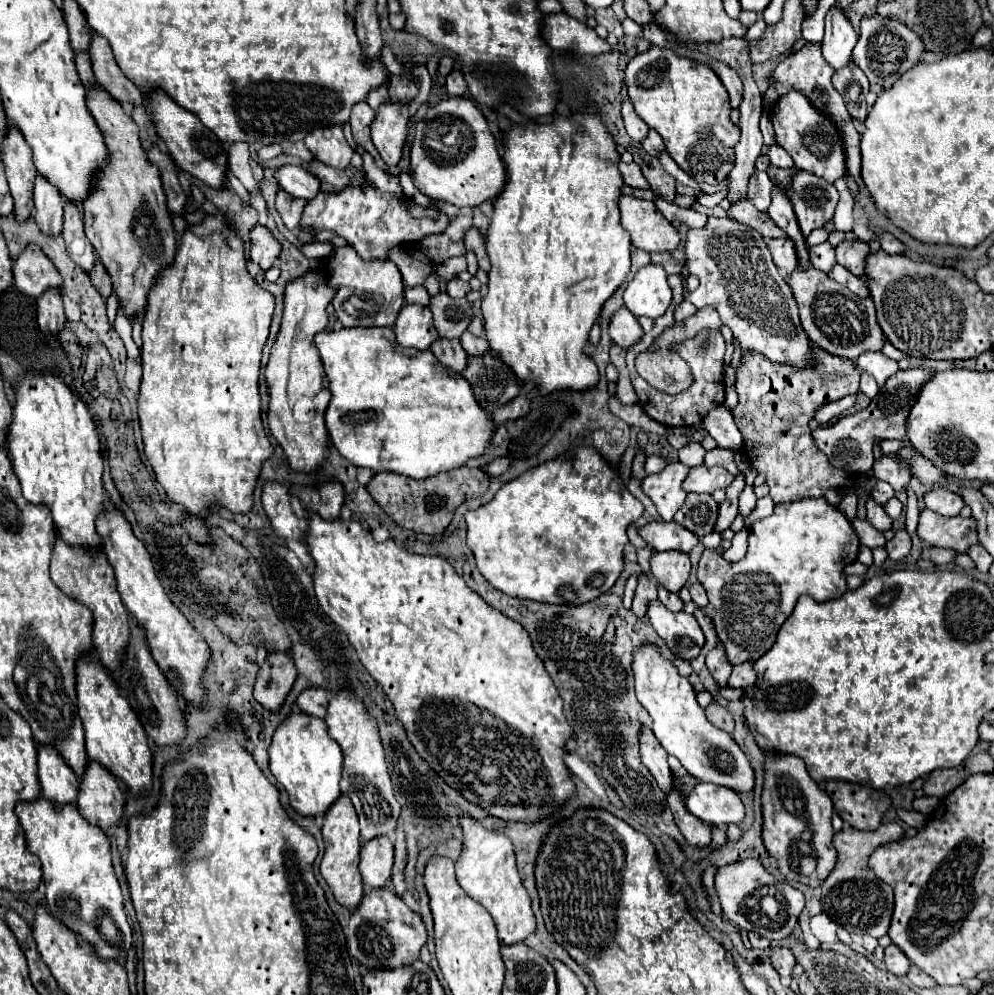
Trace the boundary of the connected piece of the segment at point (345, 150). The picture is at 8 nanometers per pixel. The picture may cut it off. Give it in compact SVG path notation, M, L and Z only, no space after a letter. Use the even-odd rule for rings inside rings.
M331 126L331 128L311 132L305 138L305 146L319 162L323 162L327 166L347 170L351 164L353 150L347 144L341 126Z

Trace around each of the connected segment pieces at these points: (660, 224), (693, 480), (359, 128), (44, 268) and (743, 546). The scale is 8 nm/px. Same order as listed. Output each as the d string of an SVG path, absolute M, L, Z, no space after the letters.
M621 196L621 226L631 234L631 244L645 252L673 252L679 244L679 232L649 200Z
M697 466L689 470L689 476L683 482L685 492L697 492L697 494L713 494L715 490L727 490L727 486L735 480L733 474L729 474L721 466Z
M359 102L353 106L351 120L349 120L351 130L353 130L353 140L357 146L365 148L367 152L375 152L375 146L369 136L369 128L371 128L373 118L375 118L375 112L367 106L367 102Z
M33 242L27 244L23 254L19 254L19 258L13 262L13 280L23 294L33 298L37 298L49 286L61 288L63 282L53 262Z
M743 528L741 532L737 532L735 534L735 538L733 538L733 546L729 548L729 550L725 550L723 552L723 558L725 560L729 560L729 562L737 562L737 560L741 560L745 554L747 554L747 530Z

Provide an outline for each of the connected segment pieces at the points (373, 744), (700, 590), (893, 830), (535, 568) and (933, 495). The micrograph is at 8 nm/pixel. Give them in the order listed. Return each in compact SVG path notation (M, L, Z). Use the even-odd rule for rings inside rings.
M339 690L333 694L327 706L327 732L343 750L343 774L341 774L341 792L351 798L359 822L361 822L361 840L367 842L375 836L383 836L395 830L399 818L399 802L395 800L391 778L385 764L385 750L375 726L375 718L367 714L367 708L355 694Z
M699 582L691 584L691 586L689 586L689 592L691 592L693 602L695 602L699 608L705 608L705 606L707 606L707 594L705 594L705 588L703 588Z
M895 822L881 824L873 832L863 832L863 830L845 826L841 832L833 836L833 846L837 850L837 864L831 870L831 874L825 878L825 882L821 882L819 886L821 906L823 906L823 912L833 922L843 926L847 932L853 932L853 934L863 932L873 938L881 938L887 934L891 914L893 914L893 890L889 884L875 878L873 870L867 868L867 860L877 846L901 840L903 836L905 836L903 828Z
M579 446L573 452L569 452L567 456L559 456L555 460L543 462L535 468L531 468L529 472L517 476L515 480L507 482L491 502L487 502L485 506L471 510L465 514L467 520L467 546L471 548L471 552L475 554L475 562L479 572L483 574L483 578L497 590L513 596L513 598L525 598L525 600L535 600L535 602L547 602L547 604L583 604L589 600L595 600L597 596L605 594L615 580L619 578L619 574L623 572L625 564L623 564L623 548L629 542L627 540L627 526L633 524L641 514L645 512L643 504L627 490L627 484L623 482L623 478L619 476L619 472L615 468L611 468L611 464L607 464L607 460L599 454L599 450L595 450L593 446Z
M935 486L925 494L925 506L943 516L957 516L963 504L965 502L963 498L959 498L959 494L955 494L953 490L941 488L941 486Z

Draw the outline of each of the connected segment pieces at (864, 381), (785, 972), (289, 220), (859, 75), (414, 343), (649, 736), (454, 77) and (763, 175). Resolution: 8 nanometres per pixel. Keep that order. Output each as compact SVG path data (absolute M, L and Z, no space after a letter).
M861 374L861 392L867 396L867 398L875 398L879 388L875 384L875 378L871 378L869 374Z
M775 946L769 950L769 958L773 962L773 968L781 974L781 976L791 976L793 968L795 968L795 956L791 954L789 948L785 946Z
M279 190L277 192L277 200L275 200L275 208L279 212L279 216L283 218L285 226L289 230L295 230L299 226L299 218L303 214L303 208L305 208L305 200L301 198L291 198L291 194L287 194L285 190Z
M849 62L847 68L833 74L833 86L843 96L851 118L863 122L867 116L865 94L869 92L869 80L863 76L863 72L853 62Z
M405 304L393 326L397 342L405 348L427 350L439 336L433 326L431 310L419 304Z
M641 726L641 732L639 732L639 752L641 752L641 762L655 776L659 788L663 792L669 792L669 788L671 788L671 768L667 764L667 752L659 746L653 732L645 726Z
M451 70L451 74L447 76L447 90L449 96L465 96L467 94L467 82L463 78L461 70Z
M755 172L747 186L747 200L751 200L751 204L759 212L767 212L767 206L771 202L771 188L773 188L773 184L771 184L767 172Z

